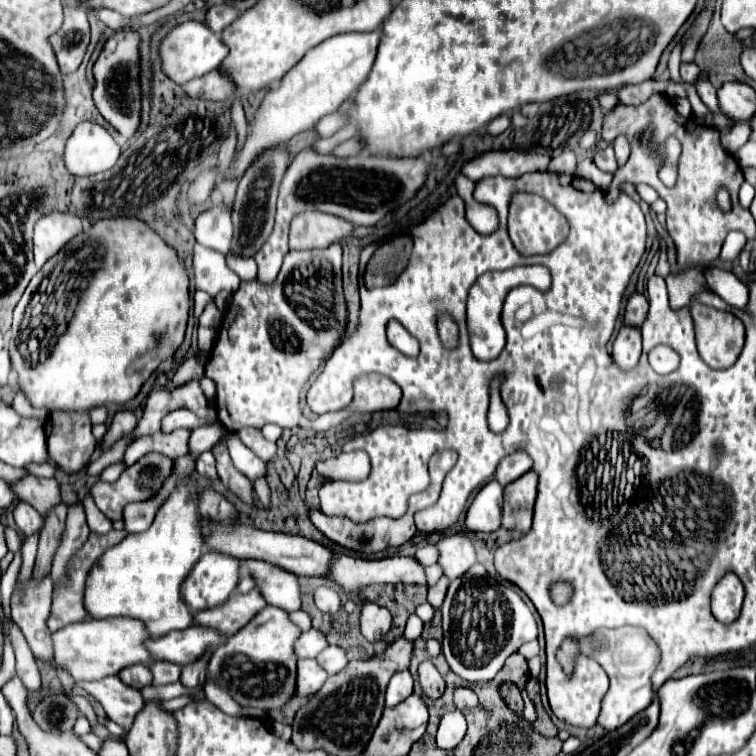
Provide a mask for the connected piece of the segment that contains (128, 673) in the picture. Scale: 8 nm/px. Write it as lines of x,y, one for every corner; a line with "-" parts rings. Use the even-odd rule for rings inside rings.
140,663
136,667
124,667
124,671
120,671
120,681
132,687
146,687
150,683
150,671
148,667
140,667

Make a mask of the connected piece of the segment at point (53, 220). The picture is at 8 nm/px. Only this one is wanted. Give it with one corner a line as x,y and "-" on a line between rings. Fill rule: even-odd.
52,211
42,217
34,227
34,261
42,267
52,255
56,255
64,243
82,231
82,219
72,213

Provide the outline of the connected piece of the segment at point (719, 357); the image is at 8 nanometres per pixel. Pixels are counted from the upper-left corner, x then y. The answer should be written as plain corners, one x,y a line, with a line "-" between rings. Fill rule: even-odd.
700,303
692,305
692,317
696,325
696,344
700,357
714,369
726,369
732,365
744,345
745,327
742,321
737,322
736,316
728,311
718,311
-
710,323
724,324
721,329
714,329
-
734,327
736,335
732,335
-
740,342
741,347
738,347

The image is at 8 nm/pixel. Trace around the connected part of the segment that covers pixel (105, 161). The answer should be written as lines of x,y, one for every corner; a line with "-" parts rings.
80,123
66,141
64,163
74,175
94,175
112,169
120,157
120,147
98,123

